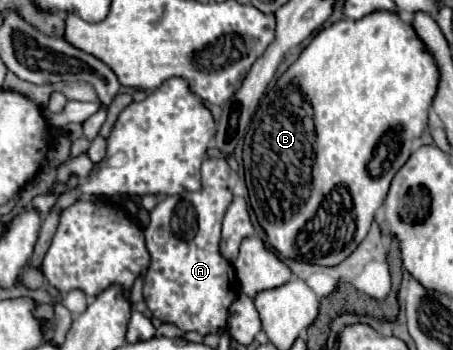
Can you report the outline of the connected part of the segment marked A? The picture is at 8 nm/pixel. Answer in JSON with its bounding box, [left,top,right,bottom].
[143,158,237,334]

